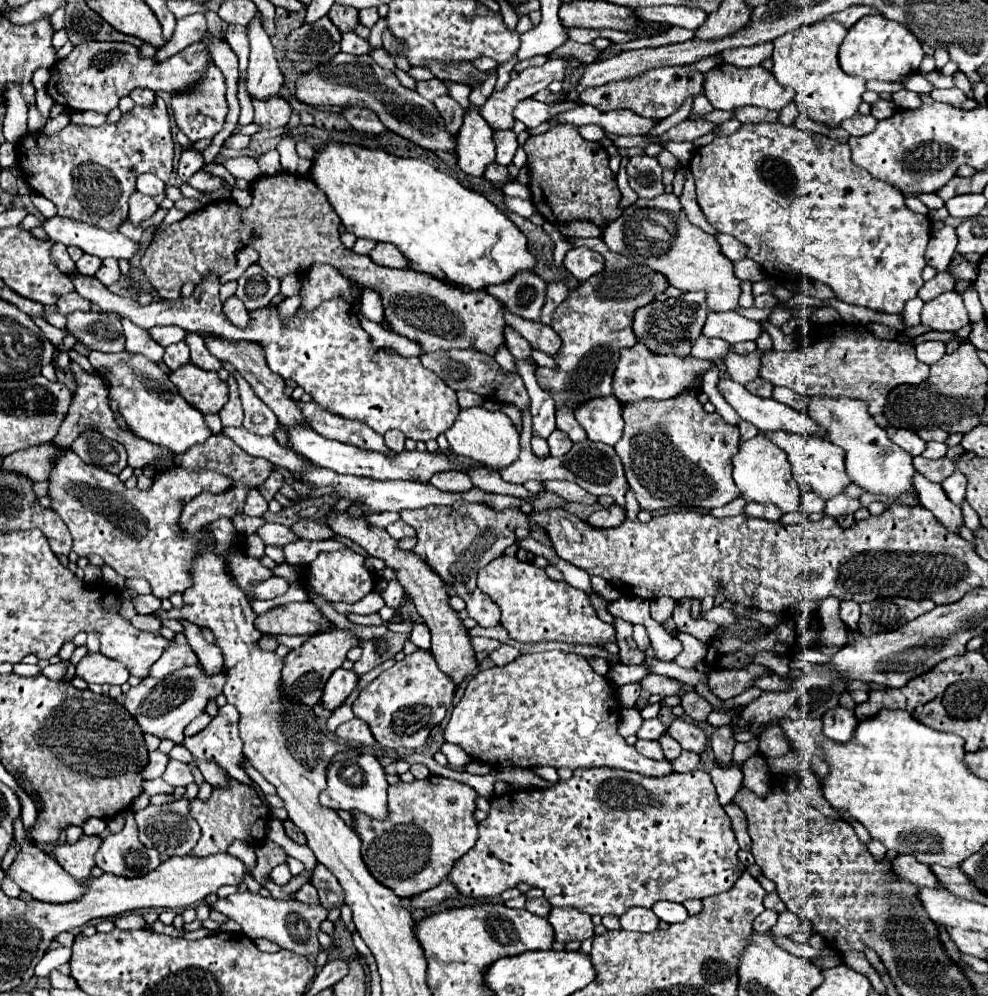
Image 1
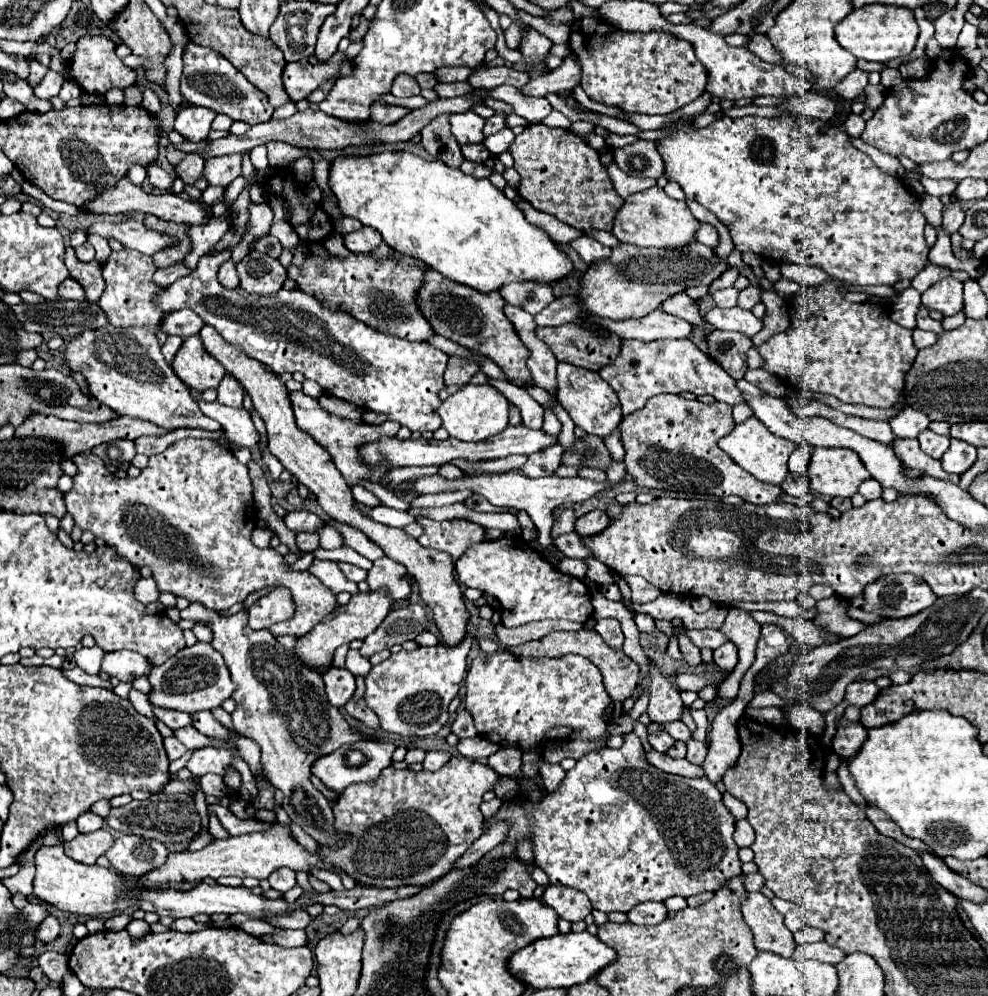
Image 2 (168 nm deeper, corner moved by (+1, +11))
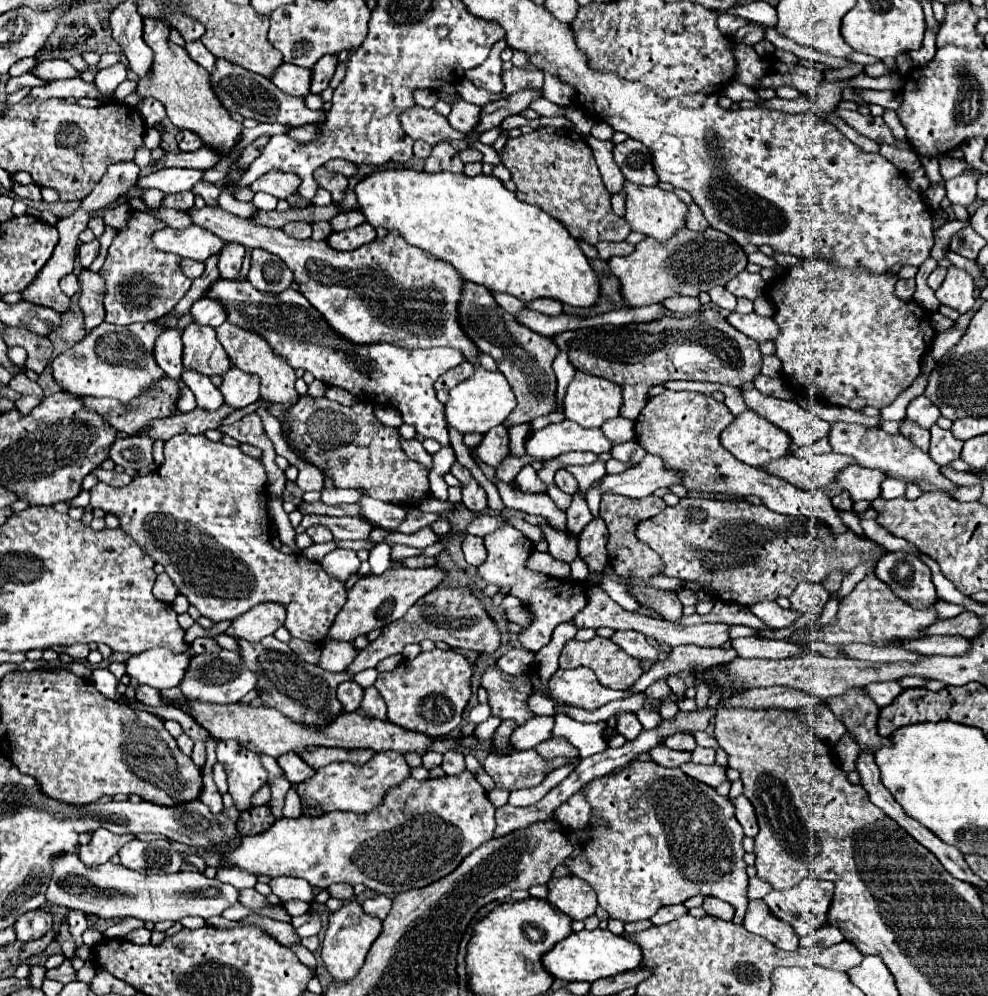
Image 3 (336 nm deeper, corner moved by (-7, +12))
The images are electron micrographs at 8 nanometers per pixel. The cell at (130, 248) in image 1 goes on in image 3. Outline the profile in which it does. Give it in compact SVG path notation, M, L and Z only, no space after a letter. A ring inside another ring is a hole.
M194 223L186 229L166 227L162 231L156 231L152 235L152 241L160 251L176 253L180 257L188 257L188 259L202 261L202 263L208 257L218 255L226 243L218 235L212 235L210 231L206 231Z

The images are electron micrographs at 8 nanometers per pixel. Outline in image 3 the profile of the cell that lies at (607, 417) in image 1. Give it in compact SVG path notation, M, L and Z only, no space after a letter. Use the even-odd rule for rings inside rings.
M576 371L562 401L566 419L582 427L600 427L606 419L618 417L622 387Z

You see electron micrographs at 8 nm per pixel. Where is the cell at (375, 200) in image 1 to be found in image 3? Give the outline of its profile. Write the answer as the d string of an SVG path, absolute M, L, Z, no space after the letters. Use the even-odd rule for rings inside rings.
M382 169L382 171L376 171L374 175L366 177L362 183L356 185L356 197L358 197L358 205L360 205L360 211L364 213L366 221L372 225L372 227L384 227L388 231L398 231L404 235L404 239L410 243L410 245L416 245L420 249L426 249L428 253L436 255L438 259L444 259L448 263L452 263L456 267L456 271L466 279L466 281L472 281L476 285L484 285L486 289L490 289L492 293L508 293L508 295L514 295L518 297L520 301L532 301L532 299L540 299L540 297L550 297L550 299L556 299L560 303L566 303L566 305L572 305L572 307L594 307L598 305L598 299L600 299L600 281L598 281L598 275L596 271L590 267L586 255L582 253L582 249L578 247L578 243L570 237L570 233L566 231L566 227L558 221L558 219L552 219L548 213L544 213L540 207L536 205L528 205L528 203L522 203L516 199L516 195L512 191L508 191L500 179L492 177L492 175L478 175L478 177L466 177L462 173L424 173L424 171L412 171L412 169Z

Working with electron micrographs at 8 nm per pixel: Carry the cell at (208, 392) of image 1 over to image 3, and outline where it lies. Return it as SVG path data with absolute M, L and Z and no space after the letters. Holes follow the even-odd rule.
M190 323L182 331L182 363L186 369L194 369L204 375L222 375L230 369L230 359L216 339L214 327Z

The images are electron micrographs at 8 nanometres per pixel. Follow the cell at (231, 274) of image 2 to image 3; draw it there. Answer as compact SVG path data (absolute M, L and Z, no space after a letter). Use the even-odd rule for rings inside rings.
M236 243L224 245L220 259L218 259L218 269L220 269L222 279L236 281L240 267L242 267L242 261L244 261L244 253L246 253L246 247L240 247L240 243L238 245Z

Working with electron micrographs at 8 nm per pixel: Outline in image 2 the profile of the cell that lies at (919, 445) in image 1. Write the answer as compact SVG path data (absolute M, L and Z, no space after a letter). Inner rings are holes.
M904 408L898 416L894 416L890 420L894 438L918 438L920 432L924 432L928 428L930 420L924 412L912 410L912 408Z

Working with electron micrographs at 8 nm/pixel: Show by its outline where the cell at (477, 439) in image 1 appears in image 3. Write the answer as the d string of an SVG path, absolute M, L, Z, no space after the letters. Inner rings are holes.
M478 361L472 367L474 375L450 389L450 399L446 403L446 419L460 433L486 433L510 415L510 411L516 407L516 397L502 373L486 371Z

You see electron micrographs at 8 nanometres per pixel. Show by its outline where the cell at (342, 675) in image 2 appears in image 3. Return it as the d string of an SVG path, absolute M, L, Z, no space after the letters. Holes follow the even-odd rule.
M346 681L338 685L338 699L344 711L358 711L362 703L362 687L354 681Z

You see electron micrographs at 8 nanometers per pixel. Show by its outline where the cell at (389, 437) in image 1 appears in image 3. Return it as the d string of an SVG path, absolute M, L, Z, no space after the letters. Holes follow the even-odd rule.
M306 395L288 411L286 423L290 427L288 441L292 441L296 453L328 475L334 487L360 489L364 495L384 503L396 501L408 507L418 505L430 495L428 467L420 467L420 463L404 455L398 429L382 425L372 405L358 403L354 407L344 407L326 397L316 399Z

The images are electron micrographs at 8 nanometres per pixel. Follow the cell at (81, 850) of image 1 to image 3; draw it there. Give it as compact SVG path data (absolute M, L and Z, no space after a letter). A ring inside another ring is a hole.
M98 829L92 835L92 841L88 845L80 845L80 859L88 865L102 865L106 863L112 855L116 855L120 851L120 847L124 847L124 843L132 841L136 835L128 833L128 835L116 835L110 833L108 829Z

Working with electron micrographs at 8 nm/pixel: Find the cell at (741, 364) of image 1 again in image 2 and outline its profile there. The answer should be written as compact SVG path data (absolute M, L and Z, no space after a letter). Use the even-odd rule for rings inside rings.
M684 292L668 298L668 300L662 304L662 308L664 308L666 312L670 312L670 314L676 314L678 318L684 318L686 322L690 322L690 324L694 324L694 326L700 326L706 334L710 334L710 332L714 330L712 324L708 324L708 322L698 314L698 308L694 306L692 298L690 298L688 294L684 294Z

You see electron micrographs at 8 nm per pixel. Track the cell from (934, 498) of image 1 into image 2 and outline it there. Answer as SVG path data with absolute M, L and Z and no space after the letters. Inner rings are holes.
M896 438L894 440L894 452L900 456L900 462L906 468L914 468L914 470L920 470L920 474L924 474L924 476L932 476L938 480L948 480L952 484L958 484L960 476L944 472L940 466L940 460L932 460L930 456L926 456L920 450L918 440L898 440Z

